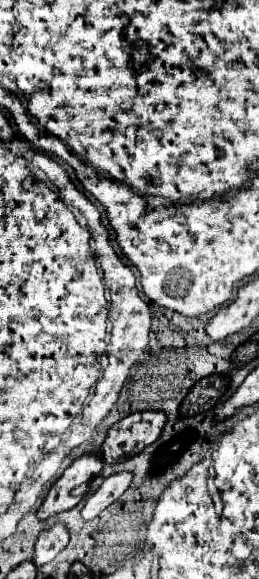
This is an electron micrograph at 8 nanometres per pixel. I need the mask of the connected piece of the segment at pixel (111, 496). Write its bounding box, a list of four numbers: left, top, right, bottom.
[82,472,132,520]

